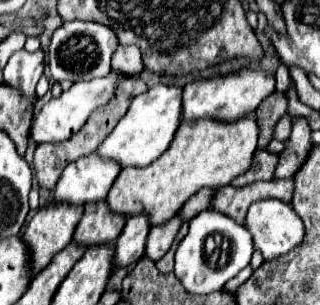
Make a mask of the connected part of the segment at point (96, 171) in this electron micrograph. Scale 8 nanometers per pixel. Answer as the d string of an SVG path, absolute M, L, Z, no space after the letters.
M97 152L81 156L77 162L71 162L63 170L53 190L55 194L53 200L69 204L87 204L105 200L119 172L121 168L117 168L113 160L101 160Z

